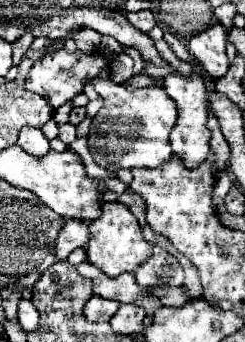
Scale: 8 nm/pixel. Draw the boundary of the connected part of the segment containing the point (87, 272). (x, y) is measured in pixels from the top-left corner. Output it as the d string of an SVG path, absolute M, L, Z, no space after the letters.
M84 261L78 265L78 273L82 277L92 279L92 291L104 299L114 299L120 303L132 303L146 311L146 323L150 323L150 315L162 305L156 295L142 289L132 273L122 273L116 279L110 279L108 275L102 275L90 261Z

